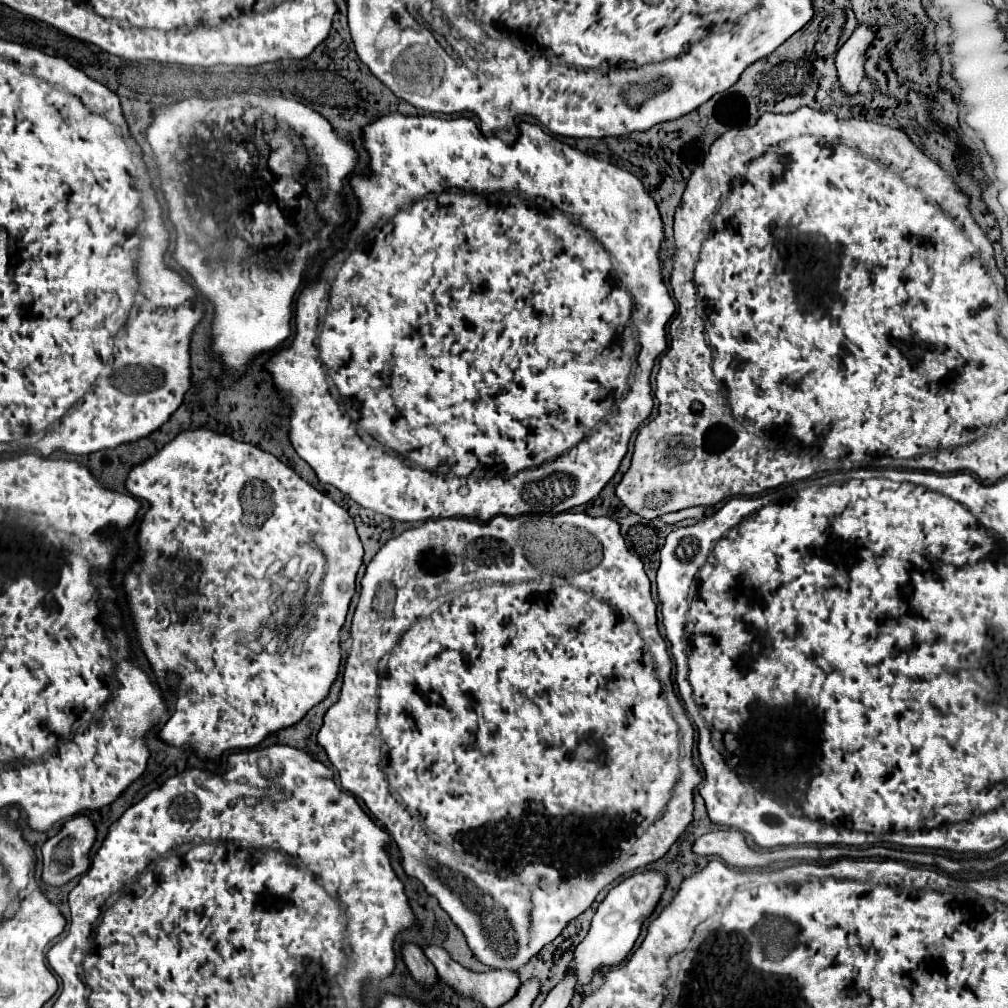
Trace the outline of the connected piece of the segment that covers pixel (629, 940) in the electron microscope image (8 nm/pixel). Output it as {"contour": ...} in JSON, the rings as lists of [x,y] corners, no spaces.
{"contour":[[[643,871],[643,873],[635,873],[633,877],[623,879],[617,887],[609,891],[609,895],[603,899],[603,903],[599,905],[591,921],[591,931],[587,933],[585,941],[577,945],[575,957],[571,961],[573,969],[577,971],[579,983],[591,981],[591,977],[597,975],[603,967],[621,963],[627,957],[627,953],[633,949],[641,933],[641,925],[655,911],[665,887],[667,887],[667,877],[663,873]]]}

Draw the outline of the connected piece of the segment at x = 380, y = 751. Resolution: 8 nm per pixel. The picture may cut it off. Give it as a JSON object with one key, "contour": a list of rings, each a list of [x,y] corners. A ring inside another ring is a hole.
{"contour":[[[559,513],[559,515],[549,515],[549,517],[547,517],[547,515],[523,515],[523,517],[505,517],[505,515],[501,515],[501,517],[493,517],[493,519],[489,519],[489,521],[485,521],[485,523],[477,523],[477,521],[471,521],[471,519],[429,519],[429,521],[427,521],[427,523],[423,523],[423,525],[421,525],[421,527],[415,527],[415,529],[407,529],[407,531],[403,531],[403,533],[401,533],[401,535],[399,535],[399,537],[393,537],[393,539],[389,539],[389,541],[387,541],[387,543],[385,543],[385,545],[383,545],[383,547],[381,547],[381,549],[379,549],[379,553],[377,553],[377,555],[375,555],[375,557],[373,557],[373,559],[371,559],[371,563],[369,563],[369,565],[367,565],[367,571],[365,571],[365,575],[363,575],[363,579],[361,579],[361,595],[359,595],[359,603],[357,603],[357,607],[355,607],[355,615],[353,615],[353,621],[351,621],[351,649],[349,649],[349,657],[347,657],[347,665],[345,665],[345,675],[343,675],[343,691],[341,691],[341,697],[339,697],[339,701],[337,701],[337,703],[335,703],[335,705],[333,705],[333,707],[329,707],[329,711],[327,711],[327,713],[325,713],[325,723],[323,723],[323,727],[321,727],[321,731],[319,731],[319,733],[317,733],[317,743],[319,743],[319,745],[321,745],[321,747],[323,747],[323,749],[325,749],[325,753],[327,753],[327,757],[329,757],[329,761],[331,761],[331,763],[333,763],[333,767],[335,767],[335,769],[337,769],[337,771],[339,771],[339,779],[341,779],[341,785],[343,785],[343,789],[345,789],[345,791],[349,791],[349,793],[351,793],[351,795],[355,795],[355,797],[357,797],[357,799],[363,799],[363,803],[365,803],[365,805],[367,805],[367,809],[369,809],[369,811],[371,811],[371,813],[373,813],[373,815],[375,815],[375,819],[377,819],[377,821],[381,821],[381,823],[383,823],[383,827],[385,827],[385,831],[389,831],[389,835],[391,835],[391,839],[393,839],[393,841],[395,841],[395,843],[397,843],[397,847],[399,847],[399,853],[401,853],[401,865],[403,865],[403,869],[405,869],[405,873],[407,873],[407,875],[409,875],[409,877],[415,877],[415,879],[419,879],[419,881],[421,881],[421,883],[423,883],[423,885],[425,885],[425,889],[427,889],[427,893],[429,893],[429,895],[433,895],[433,897],[437,897],[437,901],[439,901],[439,905],[441,905],[441,909],[445,909],[445,911],[447,911],[447,913],[449,913],[449,917],[451,917],[451,919],[453,919],[453,923],[455,923],[455,925],[457,925],[457,927],[459,927],[459,929],[461,929],[461,931],[463,931],[463,935],[465,935],[465,939],[467,939],[467,943],[469,943],[469,947],[471,947],[471,951],[473,951],[473,955],[475,955],[475,957],[477,957],[477,959],[479,959],[479,961],[481,961],[481,963],[485,963],[485,965],[489,965],[489,967],[495,967],[495,969],[511,969],[511,971],[517,971],[517,969],[519,969],[519,967],[521,967],[521,965],[525,965],[525,963],[527,963],[527,961],[529,961],[529,959],[531,959],[531,957],[533,957],[533,955],[535,955],[535,953],[539,953],[539,951],[541,951],[541,949],[543,949],[543,947],[545,947],[545,945],[547,945],[547,943],[551,943],[551,941],[553,941],[553,939],[557,939],[557,937],[559,937],[559,935],[561,935],[561,931],[563,931],[563,929],[565,929],[565,927],[567,927],[567,925],[569,925],[569,921],[573,921],[573,919],[575,919],[575,917],[579,917],[579,915],[581,915],[581,913],[585,913],[585,911],[587,911],[587,909],[589,909],[589,907],[591,907],[591,905],[593,905],[593,901],[595,901],[595,897],[597,897],[597,893],[599,893],[599,891],[601,891],[601,889],[603,889],[603,887],[607,887],[607,885],[609,885],[609,883],[611,883],[611,881],[615,881],[615,879],[619,879],[619,877],[621,877],[621,875],[625,875],[625,873],[629,873],[629,872],[633,872],[633,871],[635,871],[635,869],[639,869],[639,867],[645,867],[645,866],[646,866],[646,865],[648,865],[648,864],[650,864],[650,863],[652,863],[652,862],[655,862],[655,861],[657,861],[657,860],[658,860],[658,859],[660,859],[660,858],[661,858],[661,857],[663,857],[663,855],[665,855],[665,853],[667,853],[667,851],[669,851],[669,847],[671,847],[671,845],[673,845],[673,843],[675,843],[675,841],[677,841],[677,839],[679,839],[679,835],[681,835],[681,833],[683,833],[683,831],[685,831],[685,829],[687,829],[687,825],[689,825],[689,823],[691,823],[691,821],[693,821],[693,789],[695,789],[695,787],[697,787],[697,785],[699,785],[699,783],[701,783],[701,775],[699,775],[699,769],[697,769],[697,767],[695,767],[695,763],[693,763],[693,738],[694,738],[694,727],[693,727],[693,725],[692,725],[692,722],[691,722],[691,721],[690,721],[690,719],[689,719],[689,717],[688,717],[688,715],[687,715],[687,713],[686,713],[686,710],[685,710],[685,708],[684,708],[684,706],[683,706],[683,704],[682,704],[682,702],[681,702],[681,701],[679,701],[679,699],[677,699],[677,697],[675,697],[675,693],[673,693],[673,683],[671,683],[671,669],[673,669],[673,663],[671,663],[671,659],[669,659],[669,653],[667,653],[667,645],[665,645],[665,641],[663,641],[663,637],[661,637],[661,635],[659,635],[659,629],[657,629],[657,603],[655,603],[655,601],[653,601],[653,597],[651,597],[651,581],[649,581],[649,577],[647,577],[647,575],[645,575],[645,569],[643,569],[643,561],[641,561],[641,559],[639,559],[639,557],[635,557],[635,555],[633,555],[633,553],[629,553],[629,549],[627,549],[627,545],[625,545],[625,541],[623,541],[623,537],[621,537],[621,533],[619,533],[619,523],[617,523],[617,521],[615,521],[615,519],[611,519],[611,517],[589,517],[589,515],[585,515],[585,513]],[[569,541],[601,541],[601,561],[597,561],[597,565],[595,565],[595,567],[593,567],[593,569],[587,569],[587,573],[583,573],[583,575],[581,575],[581,573],[573,573],[573,579],[569,579],[569,577],[557,577],[557,569],[565,569],[565,565],[569,565],[569,561],[573,561],[573,557],[577,557],[577,553],[581,553],[581,549],[579,549],[579,545],[577,545],[577,547],[569,547]],[[423,577],[427,577],[427,581],[429,581],[429,579],[431,579],[431,583],[427,583],[427,585],[425,585],[425,583],[423,583]],[[609,591],[617,591],[617,611],[615,611],[615,605],[613,605],[613,603],[611,603],[611,601],[609,601]],[[537,597],[541,597],[541,605],[529,605],[529,601],[537,601]],[[607,811],[609,811],[609,821],[605,821],[605,825],[603,825],[603,829],[607,829],[607,831],[609,831],[609,833],[611,833],[611,837],[609,837],[609,839],[607,839],[607,837],[605,837],[605,839],[601,839],[601,837],[599,837],[599,835],[597,835],[597,831],[595,831],[595,829],[593,829],[593,827],[595,827],[595,821],[599,821],[599,819],[595,819],[595,817],[601,817],[601,815],[603,815],[603,817],[607,817]],[[511,817],[513,817],[513,819],[515,819],[515,821],[529,821],[529,823],[501,823],[501,821],[507,821],[507,819],[511,819]],[[487,839],[493,839],[493,843],[491,843],[491,847],[493,847],[493,849],[501,849],[501,857],[499,857],[499,861],[497,861],[497,859],[487,859],[487,861],[481,861],[481,859],[485,859],[485,843],[487,843]],[[538,888],[541,888],[541,891],[546,891],[546,892],[548,892],[548,893],[554,893],[554,892],[555,892],[555,891],[557,891],[557,901],[551,901],[551,905],[549,905],[549,901],[547,901],[547,905],[545,905],[545,903],[543,903],[543,901],[541,901],[541,903],[533,903],[533,893],[532,893],[532,892],[531,892],[531,890],[532,890],[532,891],[534,891],[534,890],[535,890],[535,889],[538,889]],[[533,913],[539,913],[539,919],[541,919],[541,925],[539,925],[539,927],[533,927]]]}

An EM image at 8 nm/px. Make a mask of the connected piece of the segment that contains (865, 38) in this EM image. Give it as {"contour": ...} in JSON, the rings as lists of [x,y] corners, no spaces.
{"contour":[[[857,25],[853,35],[839,47],[837,53],[837,71],[839,71],[839,85],[845,93],[857,93],[857,83],[865,77],[865,51],[873,43],[875,33],[867,25]]]}

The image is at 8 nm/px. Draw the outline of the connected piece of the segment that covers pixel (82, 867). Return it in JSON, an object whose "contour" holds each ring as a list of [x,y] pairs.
{"contour":[[[77,815],[67,819],[57,831],[57,835],[53,835],[43,845],[43,881],[47,885],[65,885],[73,877],[83,875],[89,869],[89,851],[95,843],[95,837],[97,831],[87,815]]]}

